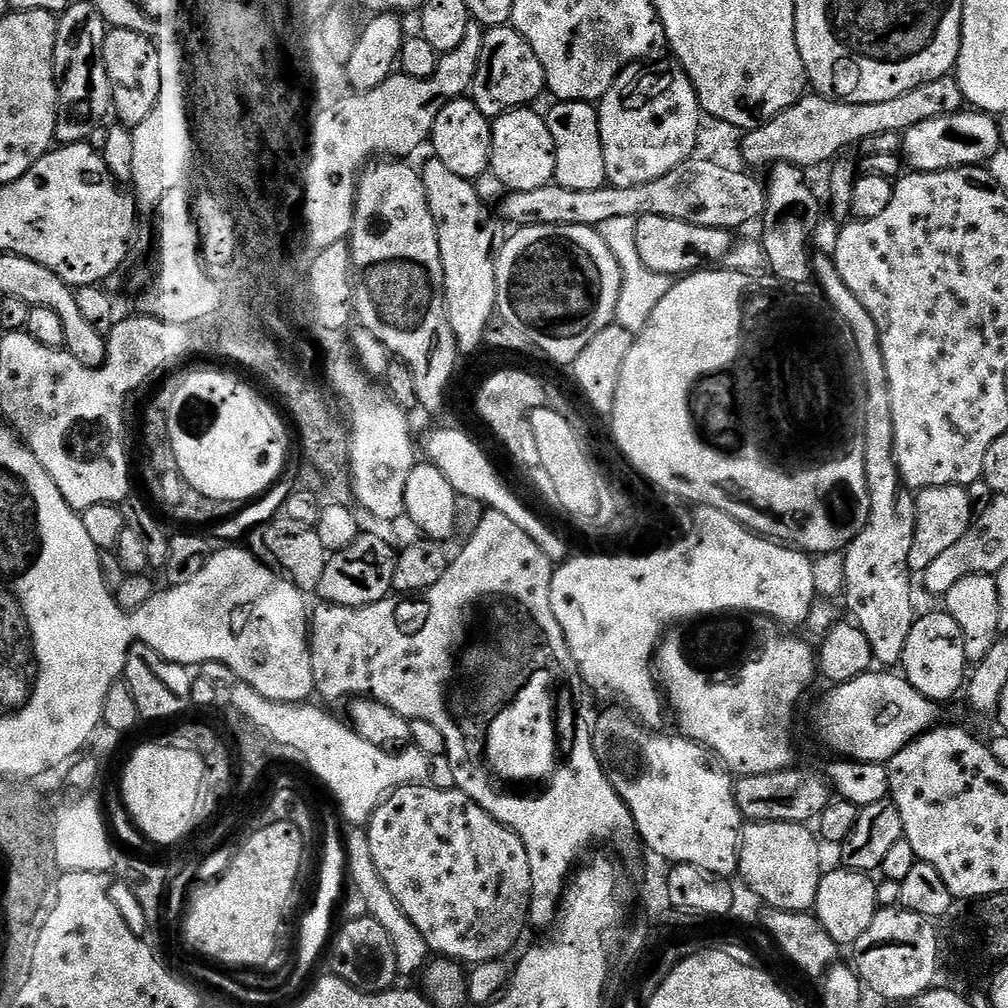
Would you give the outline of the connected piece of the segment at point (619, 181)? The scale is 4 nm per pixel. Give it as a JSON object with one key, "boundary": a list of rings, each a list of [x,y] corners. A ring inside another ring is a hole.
{"boundary":[[[656,63],[632,64],[598,102],[606,174],[613,188],[654,182],[694,153],[702,113],[700,99],[679,64]]]}

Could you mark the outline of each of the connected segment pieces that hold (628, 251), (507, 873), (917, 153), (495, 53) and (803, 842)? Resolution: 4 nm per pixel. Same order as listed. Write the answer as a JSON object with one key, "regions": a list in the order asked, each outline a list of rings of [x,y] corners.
{"regions":[[[[610,218],[599,226],[599,234],[602,242],[610,246],[614,258],[618,258],[618,266],[622,270],[622,290],[619,294],[618,306],[616,307],[615,323],[620,324],[626,331],[639,334],[650,322],[650,314],[654,314],[654,306],[666,298],[670,287],[669,277],[658,274],[642,262],[638,254],[638,242],[636,241],[637,218]]],[[[413,784],[397,788],[392,795],[385,796],[383,802],[374,810],[374,814],[366,825],[366,831],[375,869],[381,874],[383,882],[386,882],[387,889],[397,900],[398,906],[405,912],[406,918],[422,934],[429,953],[446,960],[455,960],[464,966],[475,966],[491,960],[503,961],[507,952],[519,942],[524,928],[529,927],[528,915],[532,905],[532,871],[530,870],[530,858],[526,854],[526,846],[522,846],[522,838],[518,838],[514,830],[502,826],[502,822],[490,818],[490,814],[486,814],[486,810],[478,806],[478,802],[474,802],[459,788],[431,788]]],[[[961,110],[954,114],[946,116],[939,116],[938,118],[930,118],[930,122],[918,122],[918,126],[910,126],[910,130],[903,133],[904,151],[902,153],[903,159],[906,161],[907,167],[913,172],[941,172],[942,170],[950,170],[951,168],[975,168],[977,166],[987,165],[988,159],[992,157],[996,151],[1001,148],[1000,143],[1000,125],[995,115],[979,110]]],[[[511,26],[487,29],[478,58],[478,70],[470,89],[474,106],[478,106],[484,116],[495,118],[513,112],[515,108],[531,106],[538,94],[545,90],[542,62],[538,62],[538,54],[530,50],[530,42],[526,42],[526,38]]],[[[745,823],[740,834],[739,879],[744,879],[749,890],[758,899],[765,900],[768,908],[811,913],[816,907],[822,875],[819,847],[813,829],[802,824]]]]}

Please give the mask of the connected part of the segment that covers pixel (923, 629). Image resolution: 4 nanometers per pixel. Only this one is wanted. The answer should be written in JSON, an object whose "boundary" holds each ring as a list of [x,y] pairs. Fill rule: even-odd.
{"boundary":[[[947,610],[913,619],[912,629],[906,638],[906,646],[902,649],[902,656],[904,656],[902,669],[904,679],[927,700],[943,702],[954,699],[959,692],[961,695],[966,684],[970,661],[962,638],[962,626],[954,622],[954,618]]]}

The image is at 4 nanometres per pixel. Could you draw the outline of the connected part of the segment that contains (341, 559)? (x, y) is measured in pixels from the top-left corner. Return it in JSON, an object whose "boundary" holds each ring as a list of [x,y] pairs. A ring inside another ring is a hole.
{"boundary":[[[362,534],[341,552],[333,552],[325,559],[318,595],[321,601],[340,604],[344,608],[361,608],[379,600],[389,599],[393,591],[397,553],[380,536]]]}

